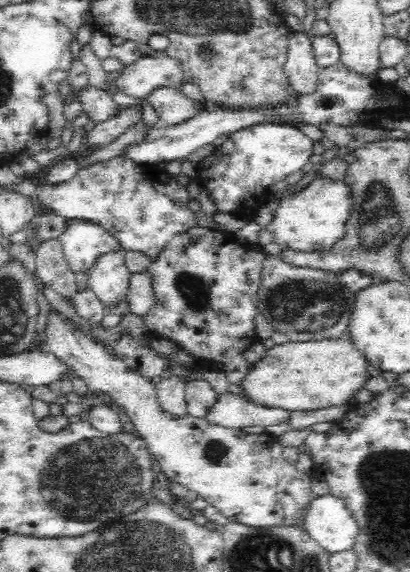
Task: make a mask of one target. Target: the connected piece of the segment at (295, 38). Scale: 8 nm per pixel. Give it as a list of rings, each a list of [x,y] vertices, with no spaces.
[[[294,32],[288,37],[288,51],[285,74],[291,88],[297,94],[308,95],[315,92],[320,69],[317,66],[312,38],[303,32]]]

